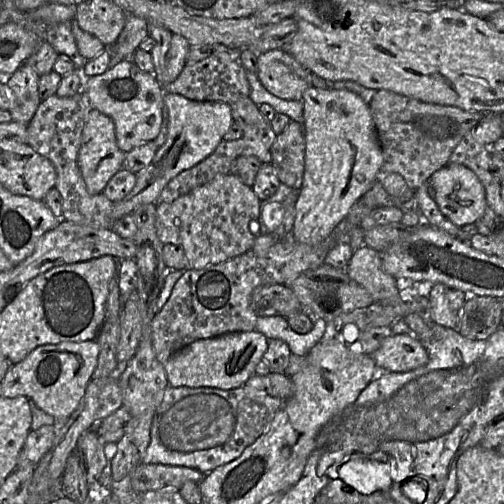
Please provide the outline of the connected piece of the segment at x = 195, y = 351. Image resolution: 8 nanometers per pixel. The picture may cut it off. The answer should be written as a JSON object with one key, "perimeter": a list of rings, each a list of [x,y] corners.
{"perimeter":[[[257,330],[196,340],[176,351],[165,363],[168,383],[172,387],[212,387],[225,390],[241,387],[256,373],[256,366],[267,351],[268,340]]]}

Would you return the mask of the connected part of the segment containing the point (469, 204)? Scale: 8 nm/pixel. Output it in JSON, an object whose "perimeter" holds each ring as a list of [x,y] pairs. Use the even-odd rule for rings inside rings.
{"perimeter":[[[449,162],[432,174],[428,181],[433,198],[442,214],[459,227],[474,224],[486,208],[485,188],[475,173],[461,164]]]}

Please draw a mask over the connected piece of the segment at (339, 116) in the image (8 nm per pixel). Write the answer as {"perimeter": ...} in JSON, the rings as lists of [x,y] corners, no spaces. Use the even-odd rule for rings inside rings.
{"perimeter":[[[308,87],[302,95],[306,140],[305,171],[291,238],[316,245],[327,239],[353,205],[382,176],[383,154],[369,105],[344,89]]]}

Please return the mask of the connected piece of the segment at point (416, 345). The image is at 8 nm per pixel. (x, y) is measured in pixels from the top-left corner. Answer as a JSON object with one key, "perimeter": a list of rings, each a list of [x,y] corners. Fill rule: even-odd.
{"perimeter":[[[410,332],[386,337],[372,357],[380,372],[408,372],[429,360],[422,341]]]}

